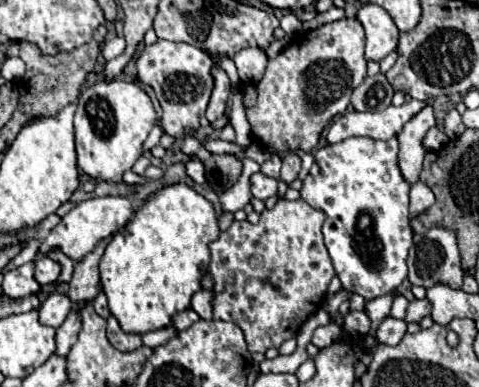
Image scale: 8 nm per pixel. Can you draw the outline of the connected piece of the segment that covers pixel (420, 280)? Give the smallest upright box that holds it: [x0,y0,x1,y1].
[409,225,463,289]

